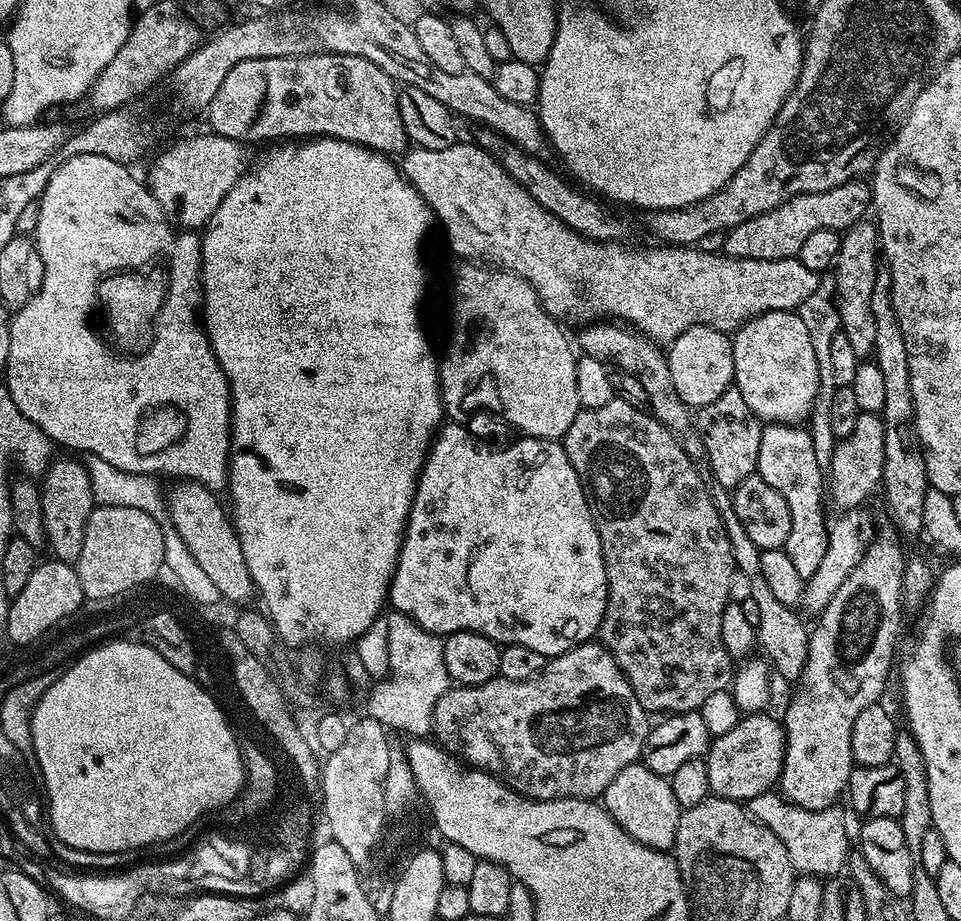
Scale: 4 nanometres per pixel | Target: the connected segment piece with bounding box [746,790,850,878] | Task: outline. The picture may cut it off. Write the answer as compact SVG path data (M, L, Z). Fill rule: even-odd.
M772 790L756 795L755 798L747 801L746 807L753 819L766 825L782 842L797 873L832 878L843 871L850 849L848 849L846 824L837 807L833 806L822 811L802 810L789 804L779 793Z

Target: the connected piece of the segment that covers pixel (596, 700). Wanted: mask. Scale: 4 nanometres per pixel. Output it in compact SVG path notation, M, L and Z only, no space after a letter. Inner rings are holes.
M589 642L566 650L560 656L551 657L545 663L544 669L529 680L497 678L478 686L449 687L434 706L431 735L434 737L435 743L439 744L444 751L452 753L453 756L467 762L471 767L480 768L483 772L497 776L501 782L508 785L509 788L513 788L518 795L527 796L529 800L565 800L566 798L591 800L603 797L606 786L610 786L610 782L614 782L617 774L626 770L626 766L637 763L643 757L644 743L648 737L649 727L649 713L645 712L638 702L630 682L624 677L618 666L618 662L614 662L614 658L603 644Z

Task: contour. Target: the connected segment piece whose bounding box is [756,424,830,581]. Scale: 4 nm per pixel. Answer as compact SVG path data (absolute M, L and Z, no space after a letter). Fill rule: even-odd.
M768 424L762 427L762 446L758 446L756 472L786 498L790 506L790 538L784 543L784 553L794 562L794 570L807 581L821 565L826 554L829 521L824 521L826 504L826 472L814 454L814 442L807 427L794 424Z

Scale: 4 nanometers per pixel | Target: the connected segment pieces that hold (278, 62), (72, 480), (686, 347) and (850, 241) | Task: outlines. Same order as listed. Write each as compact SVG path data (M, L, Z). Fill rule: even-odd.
M316 52L312 56L287 56L286 58L250 58L250 62L238 62L230 74L218 86L218 94L206 109L208 124L217 136L231 140L276 140L281 138L327 138L360 144L371 152L403 154L410 141L406 126L402 126L402 114L398 114L398 84L386 74L386 70L366 62L357 56L339 56L333 52Z
M53 459L48 465L48 471L43 473L39 490L47 551L52 551L49 553L57 560L75 562L78 554L82 554L82 538L86 538L86 522L94 507L88 469L81 461L79 464L76 460Z
M695 324L690 326L690 330L678 334L678 338L674 338L671 344L667 345L666 355L674 390L678 390L678 398L682 398L682 402L687 404L689 409L706 406L714 402L714 398L718 398L726 389L733 387L736 375L729 333Z
M861 222L841 235L838 258L834 265L840 330L846 334L854 354L858 354L861 358L871 357L874 353L874 309L870 306L870 300L874 298L876 271L882 267L878 259L880 251L880 233L875 223ZM876 256L878 261L876 261Z

